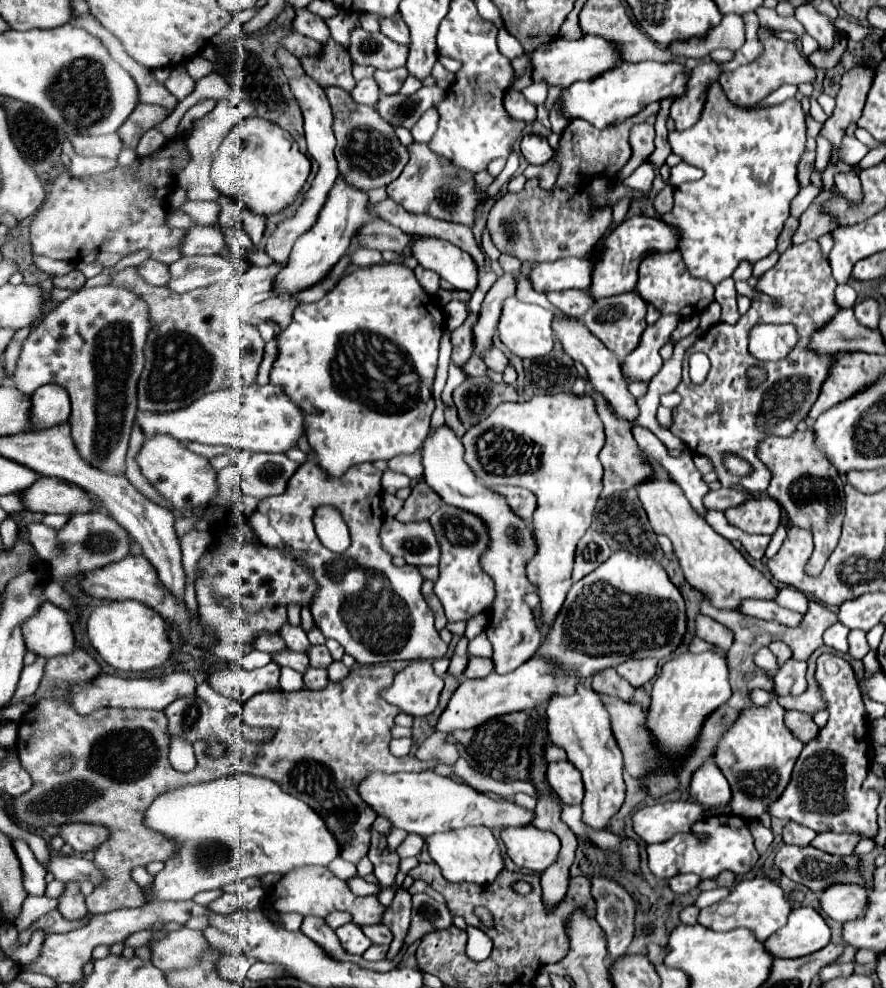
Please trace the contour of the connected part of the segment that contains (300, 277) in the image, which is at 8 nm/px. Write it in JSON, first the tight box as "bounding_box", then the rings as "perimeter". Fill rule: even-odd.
{"bounding_box":[271,178,375,298],"perimeter":[[[337,178],[337,184],[333,186],[323,210],[319,212],[315,226],[295,242],[291,256],[285,264],[285,270],[281,270],[281,278],[277,278],[277,286],[273,286],[271,292],[277,298],[291,298],[321,282],[329,274],[329,270],[333,270],[339,258],[345,256],[351,236],[371,220],[375,218],[367,210],[367,194],[347,186],[341,178]]]}

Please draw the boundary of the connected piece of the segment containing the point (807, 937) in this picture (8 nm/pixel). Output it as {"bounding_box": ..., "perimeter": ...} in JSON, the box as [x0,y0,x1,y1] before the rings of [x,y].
{"bounding_box":[763,908,831,958],"perimeter":[[[793,908],[789,922],[769,936],[763,946],[771,950],[775,958],[799,958],[813,954],[829,944],[831,930],[823,916],[813,908]]]}

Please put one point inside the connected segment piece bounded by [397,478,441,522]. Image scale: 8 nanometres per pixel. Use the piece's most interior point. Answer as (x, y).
(422, 502)

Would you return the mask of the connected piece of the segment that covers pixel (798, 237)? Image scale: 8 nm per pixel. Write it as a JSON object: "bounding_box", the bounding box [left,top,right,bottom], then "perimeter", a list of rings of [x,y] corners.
{"bounding_box":[793,192,837,244],"perimeter":[[[821,192],[813,200],[803,216],[799,218],[799,228],[793,234],[793,244],[803,244],[807,240],[815,240],[815,238],[831,232],[833,228],[837,228],[833,218],[821,212],[822,204],[831,197],[831,192]]]}

